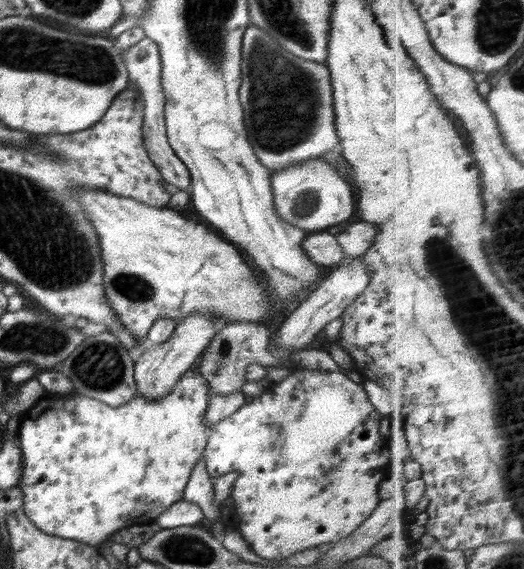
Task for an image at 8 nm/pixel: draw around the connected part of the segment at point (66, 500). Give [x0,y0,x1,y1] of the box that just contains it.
[17,363,212,547]

